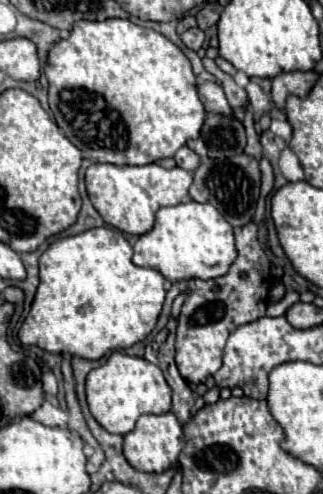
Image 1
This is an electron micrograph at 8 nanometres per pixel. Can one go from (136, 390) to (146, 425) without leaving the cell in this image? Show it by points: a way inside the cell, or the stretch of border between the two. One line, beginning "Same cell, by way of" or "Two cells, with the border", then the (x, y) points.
Two cells, with the border (123, 437), (125, 434), (131, 432), (133, 428), (135, 428), (137, 420), (142, 415), (159, 415), (166, 414), (170, 411)

